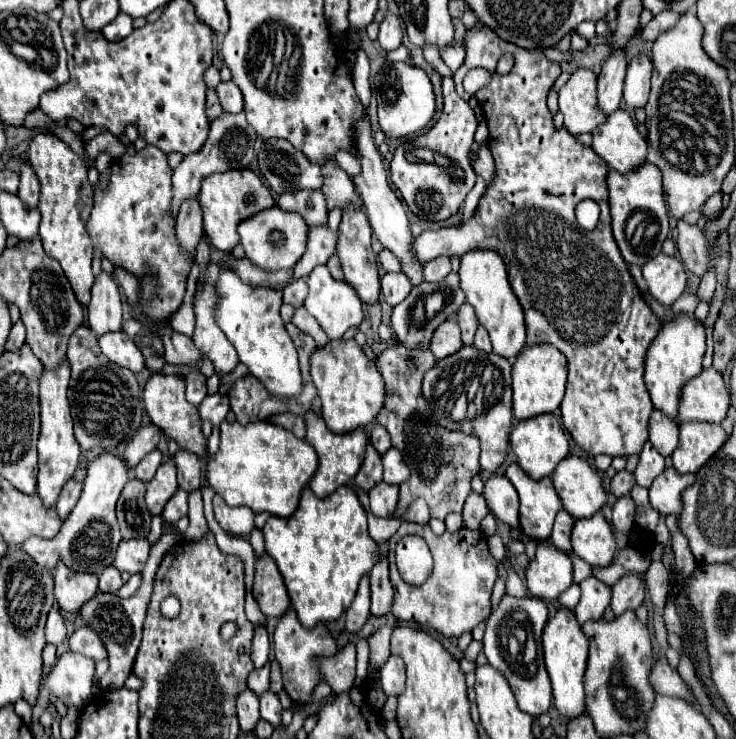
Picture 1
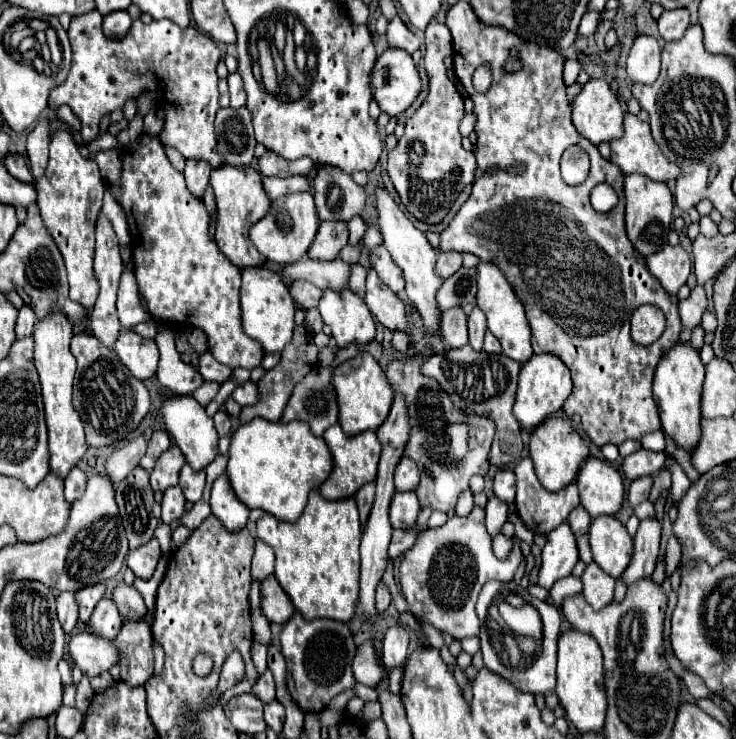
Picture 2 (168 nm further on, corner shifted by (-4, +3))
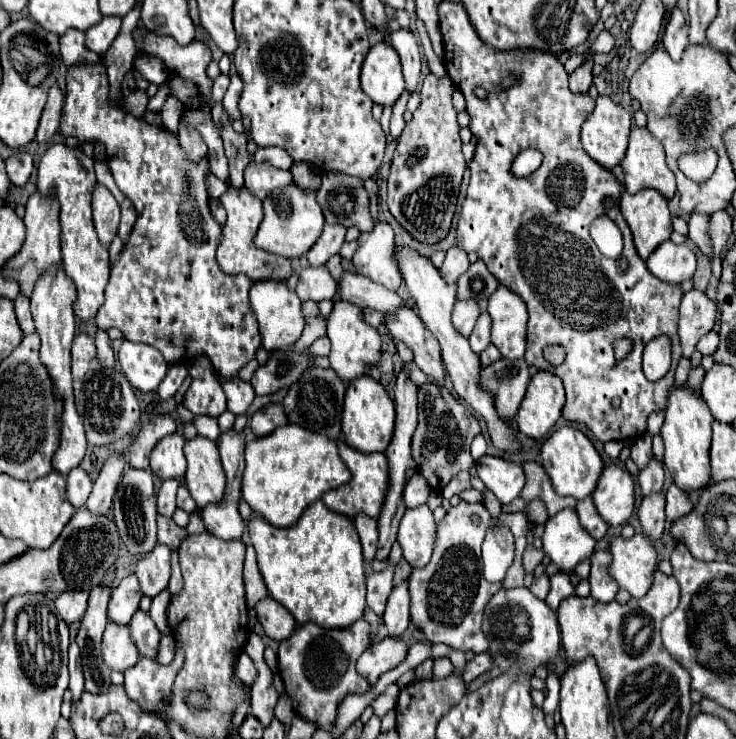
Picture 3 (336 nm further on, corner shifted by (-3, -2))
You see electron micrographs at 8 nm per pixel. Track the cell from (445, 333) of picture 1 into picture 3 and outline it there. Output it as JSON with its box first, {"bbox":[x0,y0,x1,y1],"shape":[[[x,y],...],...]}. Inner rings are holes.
{"bbox":[453,299,481,337],"shape":[[[473,299],[457,301],[455,311],[453,311],[453,325],[463,337],[469,337],[469,333],[473,331],[473,325],[477,323],[479,315],[481,315],[481,309],[479,309],[477,301],[473,301]]]}

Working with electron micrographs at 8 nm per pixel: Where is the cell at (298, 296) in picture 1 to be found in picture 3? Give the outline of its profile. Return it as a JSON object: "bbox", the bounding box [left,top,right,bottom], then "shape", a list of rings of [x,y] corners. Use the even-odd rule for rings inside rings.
{"bbox":[295,267,337,301],"shape":[[[303,267],[299,271],[299,281],[295,287],[295,293],[299,295],[301,301],[323,301],[323,299],[333,299],[337,289],[335,279],[327,271],[327,267]]]}

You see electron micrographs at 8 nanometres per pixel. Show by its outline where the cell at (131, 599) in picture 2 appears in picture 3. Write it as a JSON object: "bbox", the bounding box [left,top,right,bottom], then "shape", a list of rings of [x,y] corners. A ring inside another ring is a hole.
{"bbox":[129,611,161,659],"shape":[[[137,611],[129,623],[131,627],[131,637],[135,639],[135,645],[139,647],[139,653],[143,657],[155,659],[157,651],[159,651],[159,641],[161,641],[161,633],[155,627],[155,623],[149,619],[147,613]]]}

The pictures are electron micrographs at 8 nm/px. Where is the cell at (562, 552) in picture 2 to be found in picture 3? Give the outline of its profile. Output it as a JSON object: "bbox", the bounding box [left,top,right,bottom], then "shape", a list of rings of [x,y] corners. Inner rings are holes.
{"bbox":[543,509,595,571],"shape":[[[563,509],[549,517],[543,533],[543,551],[555,565],[573,571],[595,551],[595,539],[581,527],[575,509]]]}

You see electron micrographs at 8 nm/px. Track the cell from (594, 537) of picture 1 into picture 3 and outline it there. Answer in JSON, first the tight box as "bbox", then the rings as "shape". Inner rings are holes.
{"bbox":[609,533,657,599],"shape":[[[635,533],[629,539],[615,537],[609,551],[613,553],[611,575],[619,587],[637,599],[643,597],[653,585],[653,573],[657,569],[657,551],[651,539],[643,533]]]}

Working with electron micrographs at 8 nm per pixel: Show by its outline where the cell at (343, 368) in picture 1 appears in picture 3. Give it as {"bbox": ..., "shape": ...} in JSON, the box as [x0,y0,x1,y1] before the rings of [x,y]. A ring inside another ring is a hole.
{"bbox":[343,377,395,453],"shape":[[[371,377],[347,385],[343,407],[343,441],[361,453],[385,453],[395,427],[395,405],[381,383]]]}

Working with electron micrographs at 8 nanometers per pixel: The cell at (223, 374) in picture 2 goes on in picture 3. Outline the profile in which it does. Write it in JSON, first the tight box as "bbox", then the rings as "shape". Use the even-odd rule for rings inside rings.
{"bbox":[221,377,255,415],"shape":[[[239,377],[231,379],[231,383],[223,383],[223,379],[221,379],[221,387],[227,395],[227,409],[233,411],[235,415],[245,413],[255,399],[255,391],[253,391],[251,383],[241,381]]]}

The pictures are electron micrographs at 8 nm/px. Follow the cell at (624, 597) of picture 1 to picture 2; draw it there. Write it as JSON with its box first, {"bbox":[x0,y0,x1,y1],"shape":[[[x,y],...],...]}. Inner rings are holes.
{"bbox":[620,520,660,588],"shape":[[[642,520],[638,534],[634,538],[634,554],[632,560],[628,564],[628,568],[624,570],[624,574],[620,576],[620,582],[626,584],[626,588],[630,588],[632,584],[636,584],[642,578],[650,578],[656,562],[658,562],[658,546],[660,546],[660,524],[658,520]]]}

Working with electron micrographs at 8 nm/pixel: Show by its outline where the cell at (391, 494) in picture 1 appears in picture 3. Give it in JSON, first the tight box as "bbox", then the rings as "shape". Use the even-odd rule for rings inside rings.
{"bbox":[397,505,437,567],"shape":[[[427,505],[405,511],[399,525],[397,541],[401,543],[403,557],[411,567],[425,567],[431,559],[437,539],[435,529],[437,523]]]}

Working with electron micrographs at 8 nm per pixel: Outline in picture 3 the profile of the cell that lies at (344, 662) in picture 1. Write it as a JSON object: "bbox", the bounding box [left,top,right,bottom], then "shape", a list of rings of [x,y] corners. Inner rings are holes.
{"bbox":[359,637,409,685],"shape":[[[385,637],[383,641],[371,645],[361,657],[359,657],[359,673],[367,677],[367,681],[373,685],[383,673],[395,669],[405,657],[407,657],[409,645],[401,637]]]}

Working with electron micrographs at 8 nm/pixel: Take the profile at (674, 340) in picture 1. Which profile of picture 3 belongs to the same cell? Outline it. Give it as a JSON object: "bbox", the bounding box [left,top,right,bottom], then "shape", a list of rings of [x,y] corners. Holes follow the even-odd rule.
{"bbox":[661,387,711,491],"shape":[[[675,387],[671,389],[669,403],[665,409],[665,423],[661,429],[665,441],[665,457],[663,463],[673,477],[673,483],[683,491],[701,491],[703,487],[711,485],[711,461],[709,461],[709,447],[711,447],[711,411],[697,397],[689,387]]]}

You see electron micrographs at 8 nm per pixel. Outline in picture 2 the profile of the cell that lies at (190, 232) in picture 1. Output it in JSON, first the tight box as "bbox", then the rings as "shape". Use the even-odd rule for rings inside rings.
{"bbox":[184,160,212,200],"shape":[[[192,160],[186,162],[184,178],[186,178],[186,186],[194,198],[198,198],[198,200],[204,198],[206,188],[210,184],[210,172],[212,172],[212,166],[208,166],[208,162],[192,162]]]}

